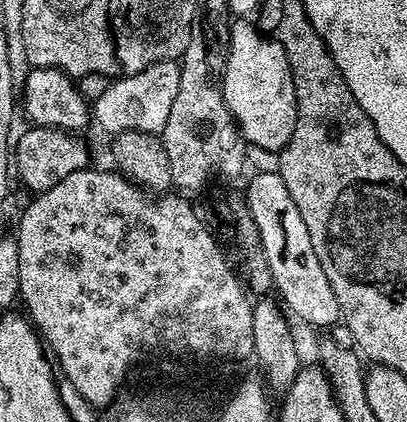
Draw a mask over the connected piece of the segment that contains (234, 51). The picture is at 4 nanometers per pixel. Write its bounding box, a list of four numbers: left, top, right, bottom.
[222,17,296,153]

